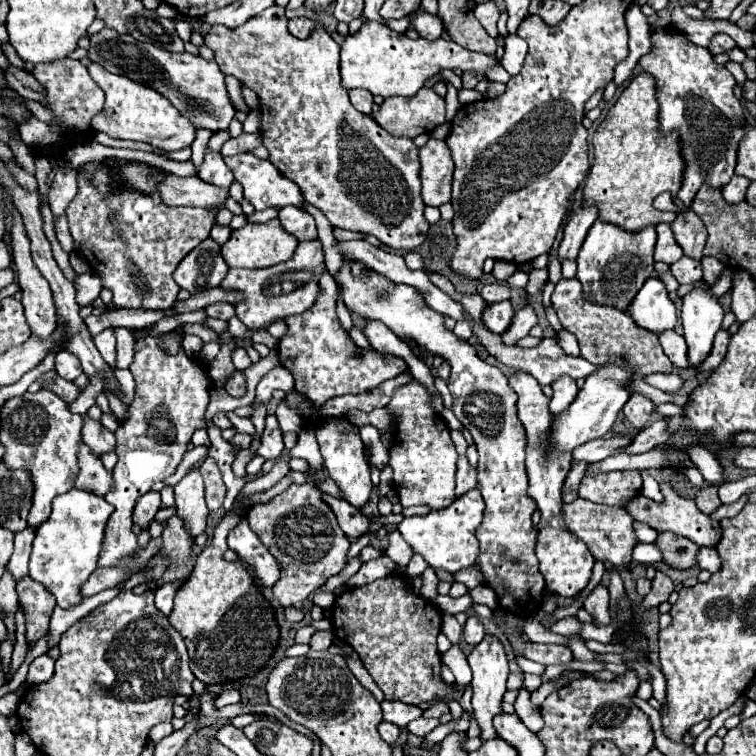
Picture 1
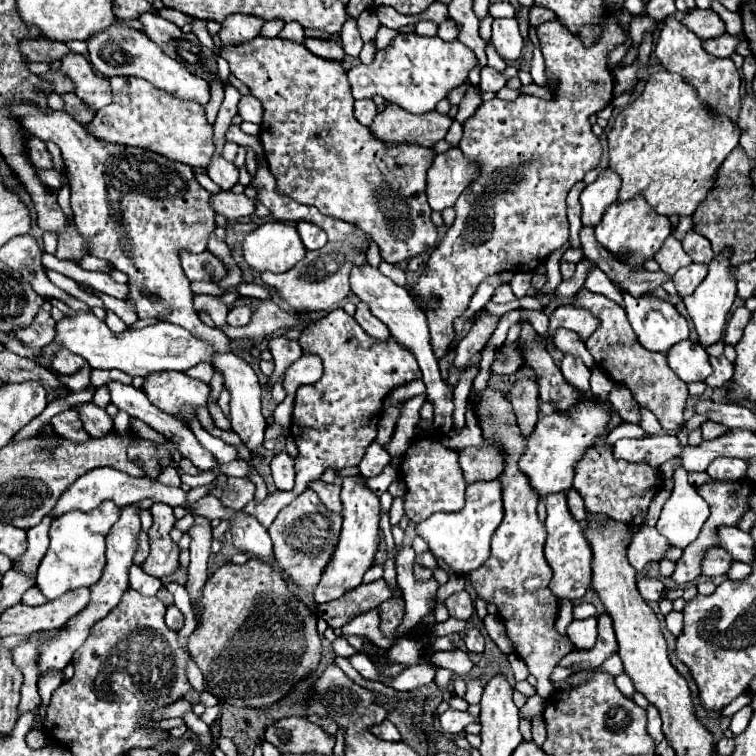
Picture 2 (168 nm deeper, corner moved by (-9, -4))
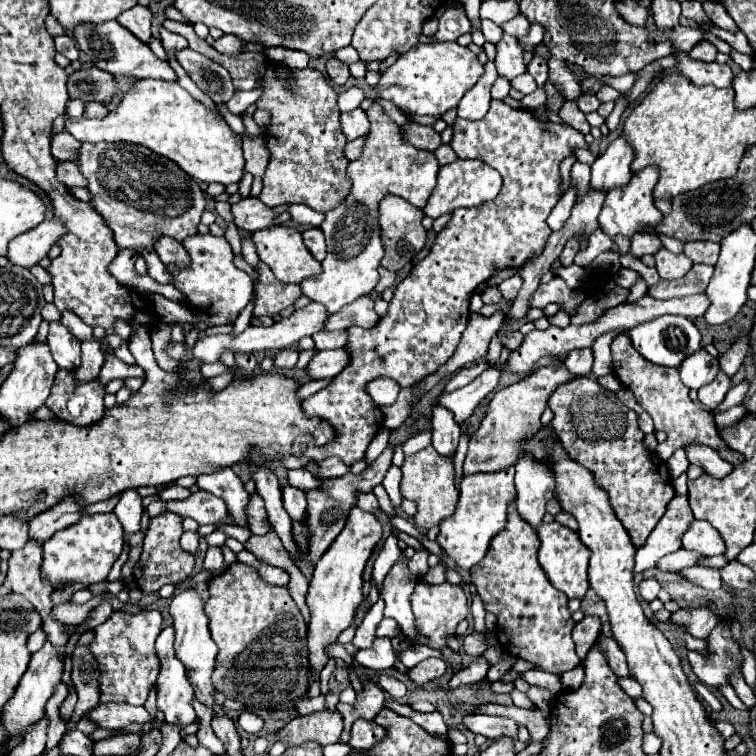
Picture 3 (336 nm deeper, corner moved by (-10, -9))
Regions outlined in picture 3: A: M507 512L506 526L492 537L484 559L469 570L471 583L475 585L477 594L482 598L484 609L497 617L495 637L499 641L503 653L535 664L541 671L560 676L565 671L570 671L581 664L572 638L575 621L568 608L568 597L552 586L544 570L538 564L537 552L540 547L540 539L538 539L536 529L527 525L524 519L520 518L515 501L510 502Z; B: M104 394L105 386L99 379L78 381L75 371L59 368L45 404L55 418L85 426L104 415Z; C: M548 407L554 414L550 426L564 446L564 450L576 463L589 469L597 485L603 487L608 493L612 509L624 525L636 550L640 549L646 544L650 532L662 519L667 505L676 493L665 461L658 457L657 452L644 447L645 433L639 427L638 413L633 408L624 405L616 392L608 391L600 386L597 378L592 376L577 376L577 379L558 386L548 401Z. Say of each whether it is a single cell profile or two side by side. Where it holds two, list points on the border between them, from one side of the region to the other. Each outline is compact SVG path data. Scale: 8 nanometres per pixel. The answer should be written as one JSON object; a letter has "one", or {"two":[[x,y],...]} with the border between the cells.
{"A":"one","B":"one","C":"one"}

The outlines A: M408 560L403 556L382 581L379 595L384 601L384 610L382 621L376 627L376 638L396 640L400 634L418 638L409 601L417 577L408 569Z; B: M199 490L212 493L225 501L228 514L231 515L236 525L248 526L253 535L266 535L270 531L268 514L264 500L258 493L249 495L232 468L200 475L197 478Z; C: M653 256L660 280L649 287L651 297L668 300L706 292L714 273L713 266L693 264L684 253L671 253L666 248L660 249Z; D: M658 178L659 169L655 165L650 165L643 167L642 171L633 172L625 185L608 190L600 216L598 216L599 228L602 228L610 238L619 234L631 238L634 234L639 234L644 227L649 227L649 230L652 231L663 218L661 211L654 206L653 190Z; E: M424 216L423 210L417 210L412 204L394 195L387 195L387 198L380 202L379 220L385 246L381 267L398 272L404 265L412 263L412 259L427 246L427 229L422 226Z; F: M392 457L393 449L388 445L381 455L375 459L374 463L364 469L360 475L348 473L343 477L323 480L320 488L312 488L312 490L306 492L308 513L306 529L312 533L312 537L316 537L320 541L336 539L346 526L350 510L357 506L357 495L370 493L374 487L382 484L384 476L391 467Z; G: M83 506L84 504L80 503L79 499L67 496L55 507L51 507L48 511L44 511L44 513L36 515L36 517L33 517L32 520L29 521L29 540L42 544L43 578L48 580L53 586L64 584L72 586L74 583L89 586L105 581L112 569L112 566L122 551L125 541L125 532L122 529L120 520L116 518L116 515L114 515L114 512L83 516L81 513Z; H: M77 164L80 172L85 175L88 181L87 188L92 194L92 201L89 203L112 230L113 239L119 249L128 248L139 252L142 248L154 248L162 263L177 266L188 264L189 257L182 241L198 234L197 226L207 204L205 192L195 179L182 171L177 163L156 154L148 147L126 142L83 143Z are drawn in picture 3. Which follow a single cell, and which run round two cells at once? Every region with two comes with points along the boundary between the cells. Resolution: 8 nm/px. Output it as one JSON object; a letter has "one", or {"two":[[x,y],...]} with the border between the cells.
{"A":{"two":[[383,618],[391,617],[399,626],[401,633]]},"B":{"two":[[251,495],[246,507],[248,525]]},"C":{"two":[[693,264],[678,278],[660,278]]},"D":"one","E":"one","F":"one","G":{"two":[[83,517],[61,528],[42,544]]},"H":{"two":[[181,242],[163,235],[152,245],[153,247]]}}

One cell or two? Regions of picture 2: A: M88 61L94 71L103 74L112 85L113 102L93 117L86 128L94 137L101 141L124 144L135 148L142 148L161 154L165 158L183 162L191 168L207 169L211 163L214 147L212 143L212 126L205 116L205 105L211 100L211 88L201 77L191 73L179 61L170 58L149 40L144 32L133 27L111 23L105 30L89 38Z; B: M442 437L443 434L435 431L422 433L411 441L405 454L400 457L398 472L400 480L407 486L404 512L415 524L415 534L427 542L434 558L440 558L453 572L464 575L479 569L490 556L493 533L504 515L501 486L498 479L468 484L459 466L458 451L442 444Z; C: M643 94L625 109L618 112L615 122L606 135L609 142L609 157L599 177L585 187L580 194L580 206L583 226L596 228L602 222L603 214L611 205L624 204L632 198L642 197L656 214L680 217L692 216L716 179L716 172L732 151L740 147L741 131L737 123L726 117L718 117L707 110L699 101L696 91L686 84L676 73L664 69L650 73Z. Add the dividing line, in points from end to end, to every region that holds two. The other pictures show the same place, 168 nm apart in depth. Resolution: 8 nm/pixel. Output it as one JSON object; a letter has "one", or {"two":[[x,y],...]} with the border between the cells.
{"A":{"two":[[108,79],[115,75],[140,77],[180,100],[194,100],[203,107]]},"B":{"two":[[468,484],[464,491],[464,506],[459,511],[435,512],[415,525]]},"C":{"two":[[606,166],[619,179],[616,202]]}}

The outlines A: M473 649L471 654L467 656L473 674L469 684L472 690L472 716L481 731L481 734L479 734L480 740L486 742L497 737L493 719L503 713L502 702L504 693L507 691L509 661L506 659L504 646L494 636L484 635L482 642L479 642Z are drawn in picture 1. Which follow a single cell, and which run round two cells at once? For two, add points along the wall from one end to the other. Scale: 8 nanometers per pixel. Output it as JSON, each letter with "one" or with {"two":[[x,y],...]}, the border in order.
{"A":"one"}

